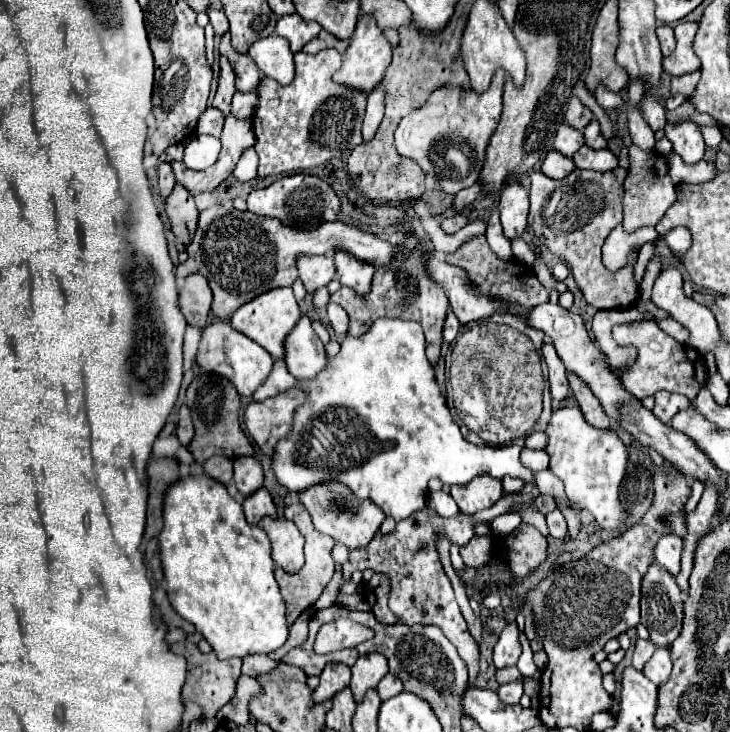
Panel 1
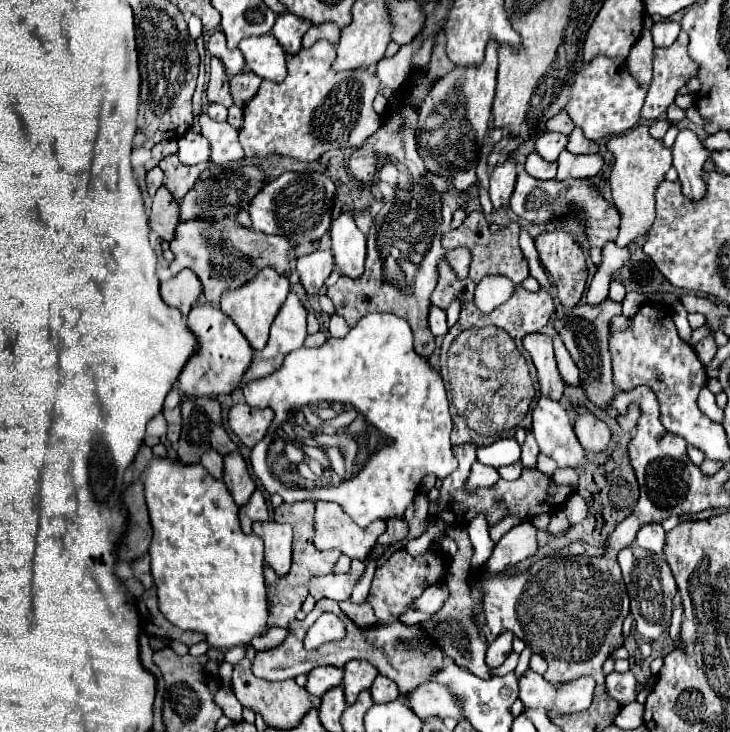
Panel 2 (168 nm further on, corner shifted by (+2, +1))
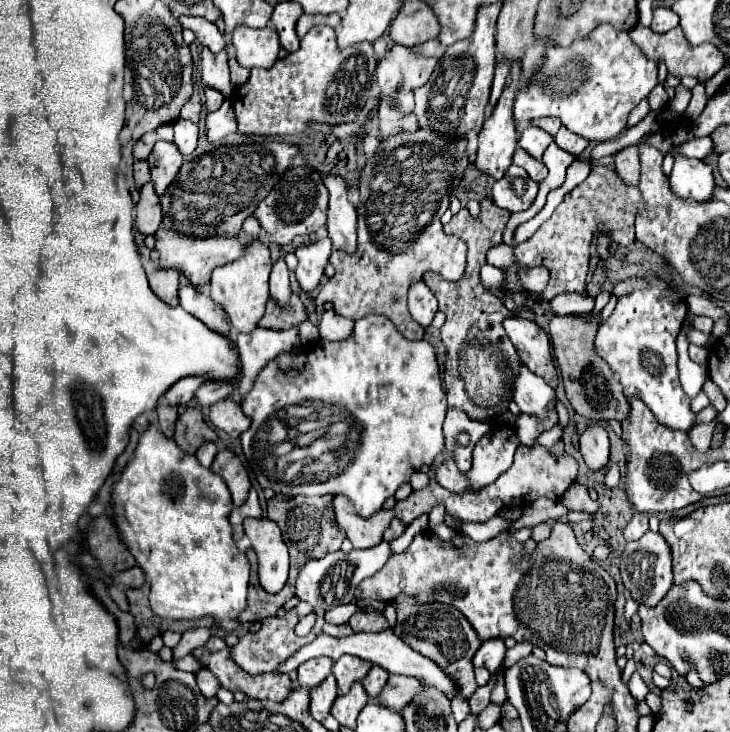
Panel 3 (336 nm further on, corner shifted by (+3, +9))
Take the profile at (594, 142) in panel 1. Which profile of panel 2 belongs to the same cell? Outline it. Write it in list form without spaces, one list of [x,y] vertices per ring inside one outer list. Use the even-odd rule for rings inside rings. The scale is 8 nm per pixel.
[[[575,127],[575,129],[573,129],[573,133],[569,135],[567,149],[569,149],[571,153],[579,155],[579,153],[597,153],[597,149],[599,149],[599,147],[597,147],[597,143],[595,143],[595,141],[587,139],[579,127]]]

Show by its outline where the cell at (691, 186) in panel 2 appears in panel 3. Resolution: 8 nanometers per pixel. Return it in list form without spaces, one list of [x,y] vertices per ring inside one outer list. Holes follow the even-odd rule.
[[[676,157],[668,181],[674,193],[678,193],[684,199],[694,199],[698,203],[712,199],[714,193],[712,167],[700,159]]]

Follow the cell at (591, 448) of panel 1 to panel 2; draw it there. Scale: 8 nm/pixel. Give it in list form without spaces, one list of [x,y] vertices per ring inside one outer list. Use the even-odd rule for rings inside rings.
[[[541,397],[533,411],[533,433],[543,455],[555,459],[559,469],[581,469],[585,449],[579,443],[567,411],[549,397]]]

